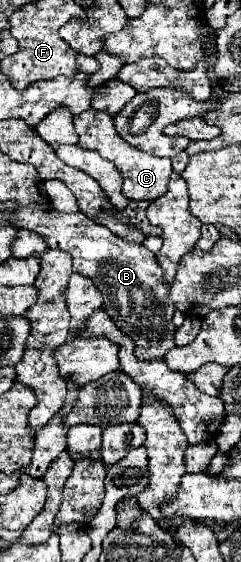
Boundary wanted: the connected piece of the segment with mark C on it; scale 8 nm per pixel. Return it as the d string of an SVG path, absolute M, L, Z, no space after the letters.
M85 110L83 114L73 118L75 130L79 134L79 146L81 148L89 148L99 152L105 160L111 160L117 170L123 176L123 196L127 196L129 200L141 202L153 202L159 196L163 196L168 190L169 176L171 176L171 158L153 156L147 152L141 152L139 148L133 148L129 144L125 144L125 140L121 140L121 136L117 136L115 128L113 128L113 116L109 116L109 112L105 110Z

